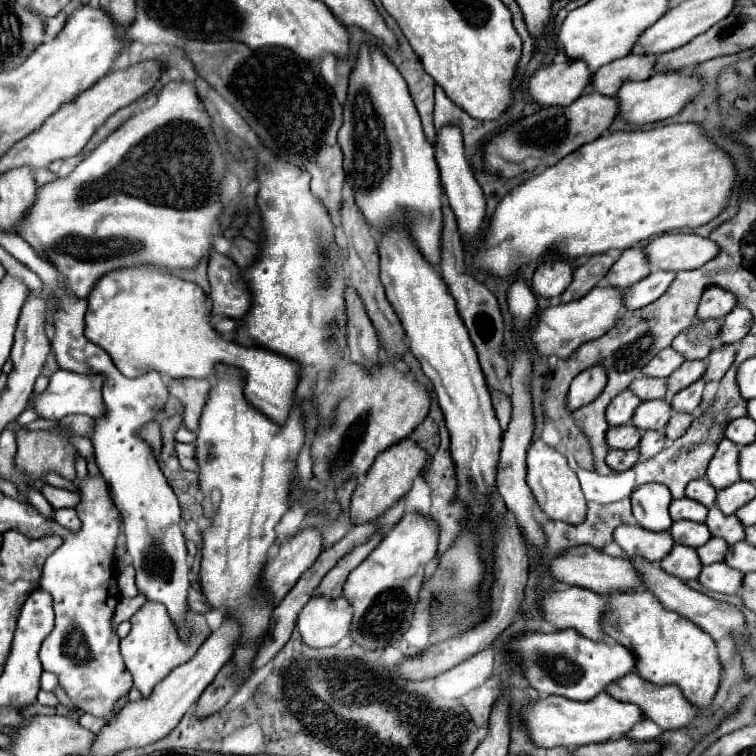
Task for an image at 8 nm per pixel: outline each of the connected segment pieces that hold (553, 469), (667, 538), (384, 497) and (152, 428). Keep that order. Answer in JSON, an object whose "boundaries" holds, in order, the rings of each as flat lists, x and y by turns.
{"boundaries":[[[536,439,528,447,528,487,532,489,540,509,554,521,564,521,570,525,582,523,586,517,586,499,582,495,576,473,570,469,566,457,558,453,554,447]],[[620,525,614,531,614,541,622,547,626,557,642,557,650,563,662,561,674,545,674,539,668,531,654,533,640,525]],[[402,439,394,445,390,445,386,451,382,451,366,477,360,479,356,491,352,493,352,505,350,515,354,521,372,521,380,517,386,509,390,509,394,503,398,503,410,489,416,477,422,475,422,467,426,467,428,451,416,445,412,439]],[[150,421,146,423,140,431,138,431,138,437,144,439,150,449,154,451,154,457,158,459,160,457,160,451,162,451,162,433,160,433,160,425,156,421]]]}

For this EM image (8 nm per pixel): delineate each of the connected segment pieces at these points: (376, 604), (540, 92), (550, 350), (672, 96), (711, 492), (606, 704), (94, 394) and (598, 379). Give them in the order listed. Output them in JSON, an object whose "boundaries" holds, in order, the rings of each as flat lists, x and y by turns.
{"boundaries":[[[406,513,394,529,380,541,380,545,360,563,346,579,344,597,354,607,352,639,358,645,376,649,386,647,396,631,410,625,418,591,424,579,424,569,436,557,440,525,432,517,420,513]],[[566,61,566,63,552,63,538,69,530,81,528,91,530,97,544,105,570,105,578,99,592,83,592,73,584,61]],[[594,287,588,295,570,303,554,303,546,311,542,311,540,321,532,333,532,343,540,355,556,355,570,357,582,343,602,337,614,323,618,321,618,313,622,311,622,289,616,287]],[[662,71,662,73,654,73,646,81,624,83,616,95,620,101,620,117,636,125,670,119,678,115,690,101,694,101,700,95,702,87,704,87,702,79,696,73,686,73,686,71]],[[706,479,690,481,688,487,686,487,686,497,702,503,706,509,716,505,716,489]],[[600,693,596,695,596,699,584,701,584,703,558,697,558,695,550,695,550,697,544,697,528,705,522,711,522,719,526,723,530,739,538,747,560,747,562,745,562,747,572,749,574,745,582,747,590,743,606,743,610,739,618,739,626,735,636,723,644,721,644,715,642,715,642,709,630,703,622,703,606,693]],[[58,369,50,377,48,389,34,399,34,409,38,411,40,417,52,419,52,421,58,421,58,419,62,419,66,415,72,415,72,413,82,413,82,415,88,415,92,419,100,419,106,413,106,405,102,401,102,393,100,393,102,391,102,381,104,381,102,373,80,375,80,373,70,373,70,371]],[[602,365,588,367,578,377,574,377,568,393,568,409,574,411,576,407,588,405,594,401,606,387,606,369]]]}

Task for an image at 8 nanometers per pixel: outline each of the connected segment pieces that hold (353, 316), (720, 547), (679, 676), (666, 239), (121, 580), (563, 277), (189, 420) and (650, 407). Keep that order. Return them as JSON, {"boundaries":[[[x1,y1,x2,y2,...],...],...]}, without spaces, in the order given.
{"boundaries":[[[348,285,346,289,346,335,348,335,348,347,350,347,350,359,358,365,364,365,370,369,378,363,378,337,370,323,370,317,364,315,364,303,354,291,354,287]],[[712,537,706,545,698,547,698,557,702,561,702,565,712,565,712,563,720,563,724,561,726,557,726,551,728,551,728,543,724,539,718,539,718,537]],[[614,593,608,599,610,619,604,625,606,633,636,655,638,675,656,685,678,685,690,703,700,709,708,707,718,689,722,669,714,639,690,619,662,607,654,593]],[[666,233,646,245,648,261,654,269,662,271,690,271,706,265,720,253,720,247,700,235,692,233]],[[126,565,120,569,120,575,118,575,118,587,120,587,120,593,124,597,134,597,138,593,136,589,136,583,134,583,134,567]],[[552,257,538,265,532,277,534,293,542,297,558,297,572,281,572,265,562,257]],[[176,379,170,385,170,395,178,397,184,405,184,425,190,431,198,431,204,403,212,385,210,379]],[[654,399,654,401,642,401,638,405,638,409,634,411,634,417,632,417,632,423,640,429,640,431,646,431,646,429,662,429,670,417,672,417,672,407,666,399]]]}

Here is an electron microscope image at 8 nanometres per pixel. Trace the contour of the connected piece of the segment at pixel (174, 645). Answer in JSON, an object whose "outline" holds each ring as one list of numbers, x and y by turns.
{"outline":[[146,601,132,617,130,617,130,623,132,623,132,629,130,633,126,635,126,639,120,640,120,652,124,657,124,663,126,663,126,669,130,671,132,679,134,679,134,685,136,689,142,693,142,697,148,697,152,687,156,683,160,683,174,667,178,665,184,665,188,659,194,657,194,653,198,651,198,647,204,643,204,639,210,635,210,629,206,625,206,619,204,615,198,615,198,613,190,613,190,627,194,631,190,643,184,643,178,639,176,635,176,629,166,613,166,607,162,607,162,603,154,603,154,601]]}

